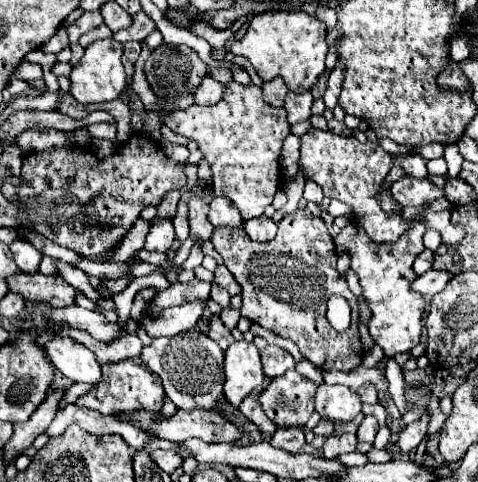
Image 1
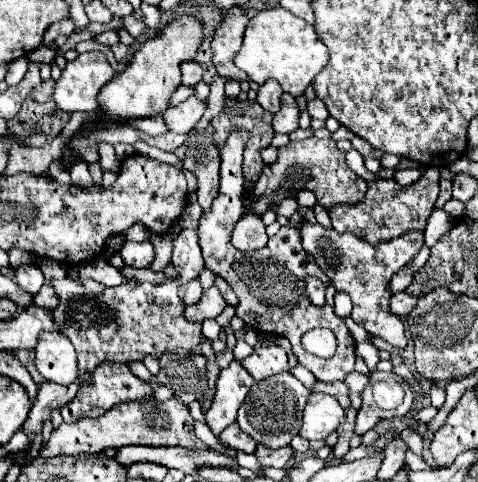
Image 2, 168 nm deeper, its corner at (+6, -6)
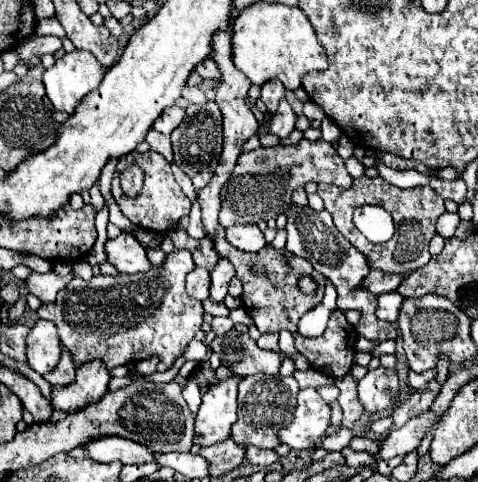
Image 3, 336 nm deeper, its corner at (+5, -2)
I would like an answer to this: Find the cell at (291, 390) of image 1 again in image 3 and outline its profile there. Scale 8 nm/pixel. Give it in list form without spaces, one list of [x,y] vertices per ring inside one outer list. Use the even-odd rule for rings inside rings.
[[[248,376],[238,386],[238,420],[232,426],[232,438],[238,444],[254,444],[258,448],[280,446],[278,430],[294,418],[298,404],[298,382],[294,376]]]

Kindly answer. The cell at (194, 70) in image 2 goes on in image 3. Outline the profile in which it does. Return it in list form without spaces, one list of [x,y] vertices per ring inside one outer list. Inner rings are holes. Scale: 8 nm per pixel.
[[[206,58],[202,64],[198,64],[194,68],[194,72],[200,74],[202,78],[214,78],[214,80],[218,80],[218,68],[216,68],[216,64],[210,58]]]

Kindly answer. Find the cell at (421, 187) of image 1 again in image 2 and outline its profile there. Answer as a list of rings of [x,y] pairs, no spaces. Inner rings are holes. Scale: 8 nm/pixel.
[[[427,168],[427,174],[411,186],[401,186],[394,179],[377,178],[368,185],[365,200],[359,204],[335,204],[329,208],[331,226],[337,232],[355,232],[357,238],[377,244],[397,238],[409,230],[425,230],[427,218],[435,208],[439,194],[439,176],[441,169]]]

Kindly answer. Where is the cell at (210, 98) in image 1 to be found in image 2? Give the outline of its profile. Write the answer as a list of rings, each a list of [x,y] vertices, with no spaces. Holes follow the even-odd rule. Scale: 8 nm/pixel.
[[[191,96],[185,102],[169,108],[163,114],[163,120],[165,120],[169,132],[187,134],[199,122],[199,118],[203,116],[205,108],[207,108],[207,102],[199,102],[197,96]]]

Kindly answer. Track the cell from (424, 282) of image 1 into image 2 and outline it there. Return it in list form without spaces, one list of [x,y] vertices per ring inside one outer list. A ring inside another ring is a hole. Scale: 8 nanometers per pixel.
[[[397,292],[391,296],[391,304],[389,304],[389,312],[393,312],[395,316],[407,316],[417,304],[417,298],[409,296],[407,292]]]

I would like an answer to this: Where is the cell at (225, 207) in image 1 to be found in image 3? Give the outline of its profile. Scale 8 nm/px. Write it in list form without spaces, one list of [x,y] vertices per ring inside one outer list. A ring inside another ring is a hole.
[[[206,102],[202,106],[192,104],[186,108],[186,120],[172,132],[174,162],[180,162],[182,170],[190,176],[196,192],[206,188],[214,170],[218,166],[218,156],[222,150],[222,114],[216,102]]]

